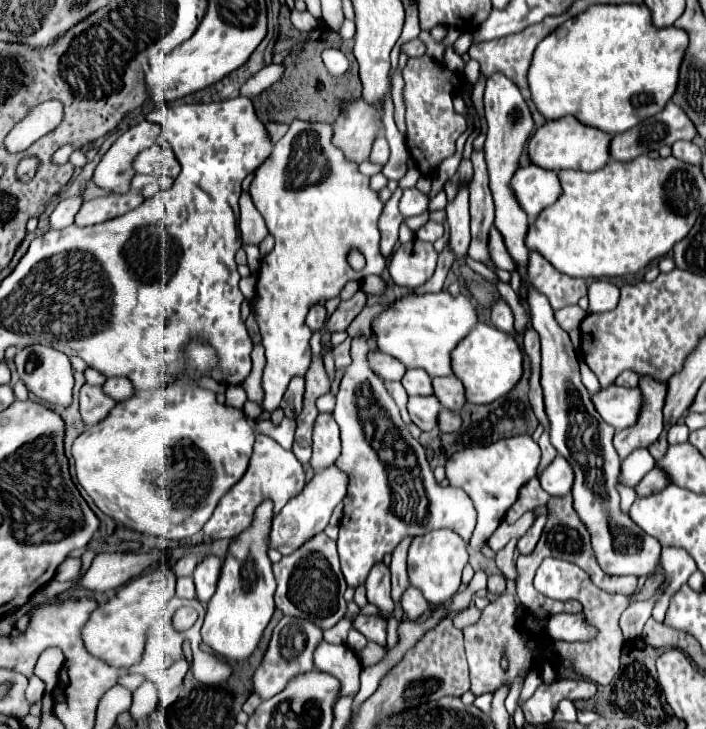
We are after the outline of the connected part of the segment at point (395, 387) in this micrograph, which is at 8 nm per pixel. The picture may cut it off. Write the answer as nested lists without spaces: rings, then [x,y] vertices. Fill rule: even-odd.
[[[400,381],[391,382],[389,384],[389,387],[390,387],[391,395],[400,409],[400,414],[402,419],[406,423],[411,423],[411,419],[406,408],[408,401],[408,394],[406,393],[401,382]]]

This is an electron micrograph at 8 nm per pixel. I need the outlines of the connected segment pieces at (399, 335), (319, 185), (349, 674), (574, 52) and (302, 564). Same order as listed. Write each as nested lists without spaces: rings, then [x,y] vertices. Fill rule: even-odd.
[[[449,291],[415,295],[407,293],[397,299],[387,311],[373,319],[371,327],[377,335],[377,345],[381,353],[389,353],[403,361],[409,369],[421,367],[431,377],[453,375],[451,351],[471,329],[479,323],[477,305],[467,295],[453,297]]]
[[[295,119],[285,137],[275,143],[273,153],[255,169],[249,189],[253,205],[275,237],[275,247],[261,261],[255,297],[249,303],[267,357],[263,371],[263,407],[269,413],[279,407],[291,377],[305,375],[311,363],[309,339],[313,331],[305,325],[309,309],[319,299],[337,297],[349,279],[361,281],[367,275],[381,275],[387,263],[379,253],[377,221],[383,211],[379,195],[369,189],[369,177],[361,175],[357,165],[347,161],[331,143],[331,135],[331,125]],[[293,147],[301,147],[303,153],[303,161],[297,165]],[[311,153],[321,153],[321,173],[317,181],[305,183],[305,163],[311,163],[305,159],[311,159]],[[351,249],[359,249],[367,259],[367,265],[359,273],[347,263]]]
[[[323,641],[315,649],[315,669],[337,677],[341,681],[341,695],[353,695],[359,691],[361,663],[351,647]]]
[[[591,5],[537,45],[529,67],[531,97],[545,119],[575,115],[609,135],[623,133],[671,101],[687,41],[685,29],[657,29],[647,5]]]
[[[317,533],[315,537],[305,541],[295,553],[285,555],[279,563],[273,563],[273,575],[277,581],[275,605],[285,615],[315,621],[321,629],[329,629],[339,619],[343,619],[347,611],[347,601],[343,599],[347,583],[339,569],[335,541],[329,539],[325,533]]]

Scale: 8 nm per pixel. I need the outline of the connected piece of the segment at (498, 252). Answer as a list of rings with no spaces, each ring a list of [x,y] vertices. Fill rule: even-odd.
[[[491,227],[491,231],[489,231],[487,249],[489,249],[491,261],[493,261],[499,269],[505,269],[505,271],[513,271],[513,269],[515,269],[515,263],[513,263],[513,259],[509,257],[505,245],[503,245],[503,237],[501,237],[501,233],[499,233],[495,227]]]

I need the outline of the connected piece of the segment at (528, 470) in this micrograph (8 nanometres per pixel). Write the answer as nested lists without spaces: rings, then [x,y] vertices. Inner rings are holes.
[[[531,435],[509,437],[509,439],[503,439],[503,441],[485,445],[485,447],[469,447],[469,449],[453,453],[447,459],[445,469],[447,469],[449,485],[461,487],[475,501],[477,527],[469,541],[469,545],[473,549],[481,549],[481,545],[485,545],[485,541],[491,537],[491,533],[505,519],[507,509],[511,509],[511,505],[517,501],[519,489],[531,477],[535,477],[539,459],[541,459],[541,449],[531,439]]]

